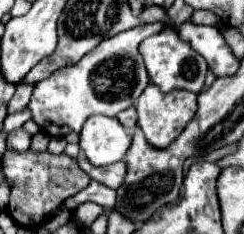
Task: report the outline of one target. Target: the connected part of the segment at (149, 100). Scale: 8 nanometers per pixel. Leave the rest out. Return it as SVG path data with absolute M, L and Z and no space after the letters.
M148 84L136 104L138 126L142 128L148 144L158 150L168 148L180 136L180 132L186 128L186 124L194 118L196 108L198 108L196 98L198 96L194 92L186 92L186 90L174 90L174 92L162 94L154 84Z

